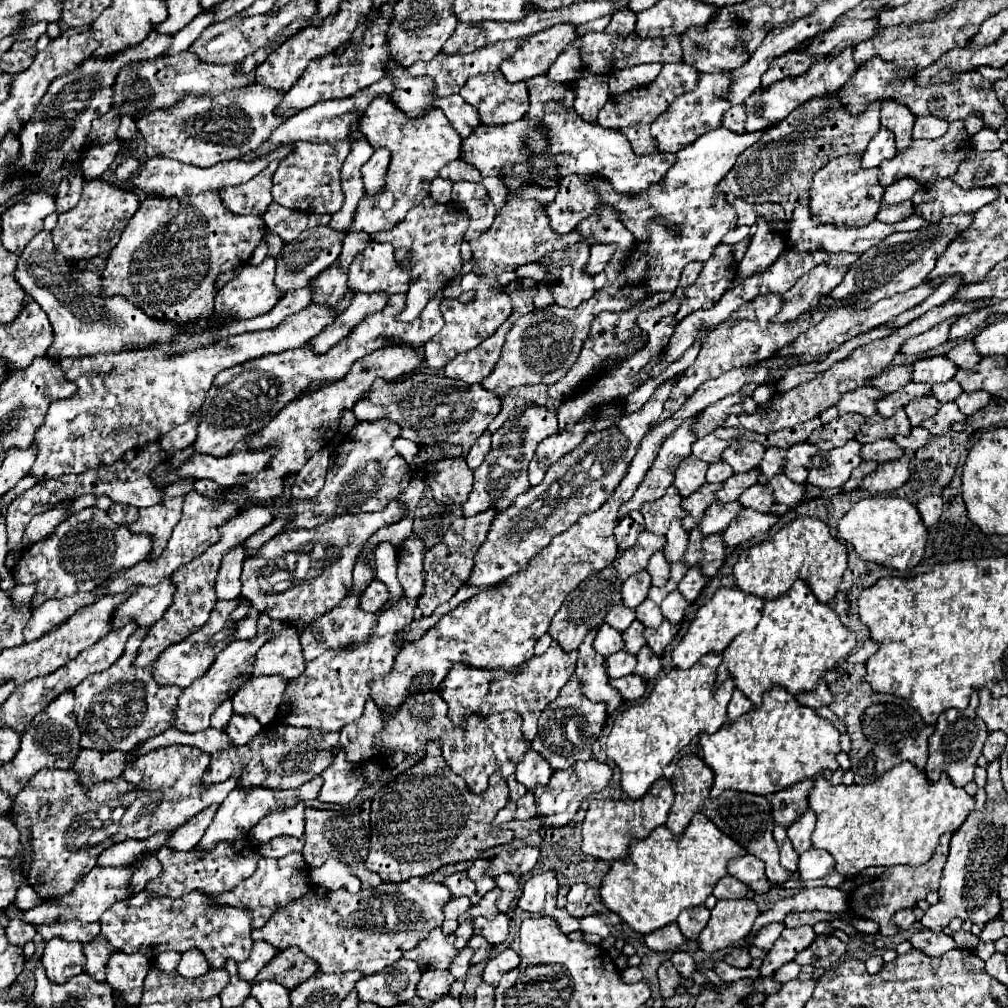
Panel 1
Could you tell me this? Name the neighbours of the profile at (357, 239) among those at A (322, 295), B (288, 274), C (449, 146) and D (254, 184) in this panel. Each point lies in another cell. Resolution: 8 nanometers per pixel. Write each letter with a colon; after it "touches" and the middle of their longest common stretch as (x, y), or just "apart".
A: touches (341, 265)
B: touches (341, 246)
C: touches (360, 231)
D: apart

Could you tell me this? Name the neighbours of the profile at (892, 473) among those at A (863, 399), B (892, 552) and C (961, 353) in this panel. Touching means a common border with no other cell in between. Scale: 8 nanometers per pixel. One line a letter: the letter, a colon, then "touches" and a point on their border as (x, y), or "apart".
A: apart
B: touches (883, 494)
C: apart

